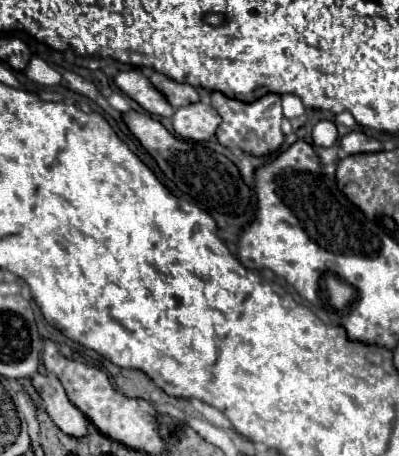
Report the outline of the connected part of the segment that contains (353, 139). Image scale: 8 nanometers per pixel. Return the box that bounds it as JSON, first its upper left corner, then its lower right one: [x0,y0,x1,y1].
[339,132,383,154]

